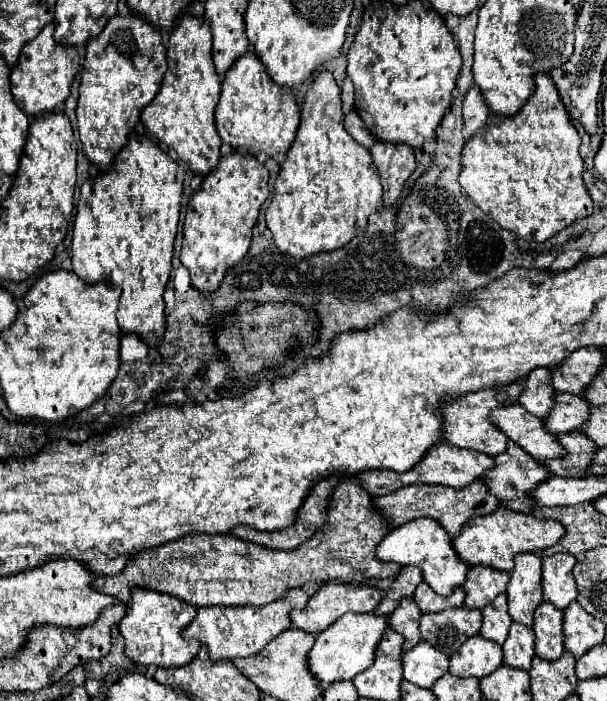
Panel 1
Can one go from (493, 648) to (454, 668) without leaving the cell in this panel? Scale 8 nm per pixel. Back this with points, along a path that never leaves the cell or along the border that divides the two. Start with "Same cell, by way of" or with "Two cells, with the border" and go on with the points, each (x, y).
Same cell, by way of (473, 658)

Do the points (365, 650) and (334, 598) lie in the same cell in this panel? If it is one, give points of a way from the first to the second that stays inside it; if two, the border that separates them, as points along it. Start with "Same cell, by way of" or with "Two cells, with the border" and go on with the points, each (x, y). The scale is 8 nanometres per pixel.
Two cells, with the border (317, 636), (323, 630), (332, 626), (337, 620), (340, 620), (341, 616), (349, 612), (373, 613)

